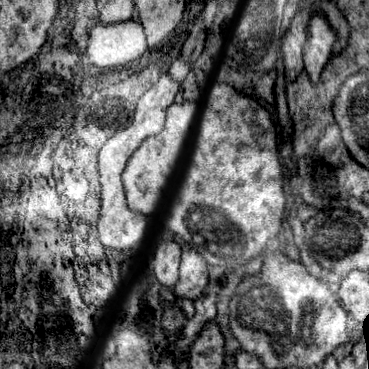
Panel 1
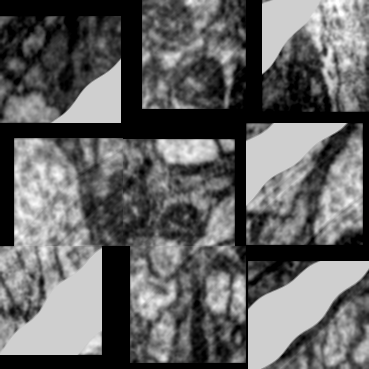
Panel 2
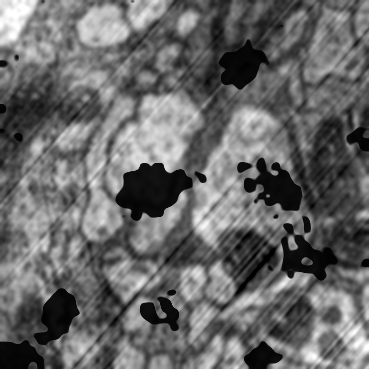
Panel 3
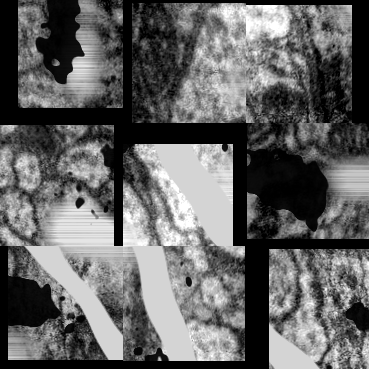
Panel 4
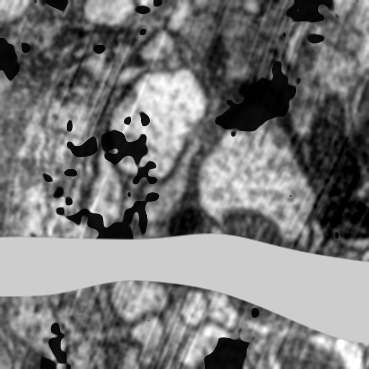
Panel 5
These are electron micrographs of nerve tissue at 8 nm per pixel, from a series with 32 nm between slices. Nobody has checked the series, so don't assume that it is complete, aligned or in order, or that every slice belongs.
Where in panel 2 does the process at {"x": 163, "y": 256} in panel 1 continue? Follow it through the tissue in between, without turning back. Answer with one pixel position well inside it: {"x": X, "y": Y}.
{"x": 218, "y": 291}

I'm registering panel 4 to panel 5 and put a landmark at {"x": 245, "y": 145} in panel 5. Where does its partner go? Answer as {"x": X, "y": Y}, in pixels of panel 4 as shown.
{"x": 240, "y": 43}

